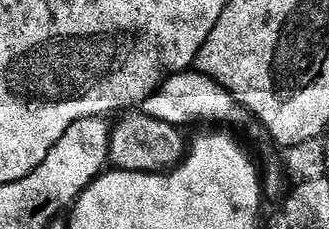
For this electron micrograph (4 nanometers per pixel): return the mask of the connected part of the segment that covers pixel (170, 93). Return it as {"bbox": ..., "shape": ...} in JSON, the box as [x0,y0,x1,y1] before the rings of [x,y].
{"bbox":[140,71,248,127],"shape":[[[197,71],[169,74],[162,86],[142,102],[140,109],[147,117],[179,127],[202,125],[205,121],[215,121],[218,127],[230,127],[226,125],[242,125],[248,121],[245,107],[227,89]]]}

